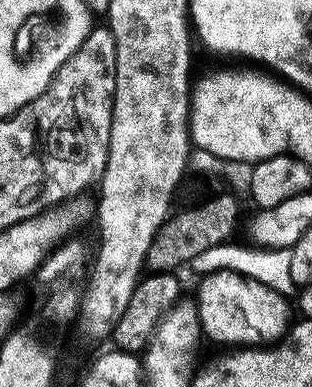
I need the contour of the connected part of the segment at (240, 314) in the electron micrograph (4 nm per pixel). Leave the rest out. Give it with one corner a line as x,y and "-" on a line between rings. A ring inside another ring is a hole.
214,272
199,282
200,293
194,303
200,310
203,335
228,346
271,346
287,333
290,327
286,296
262,281
252,280
238,272

